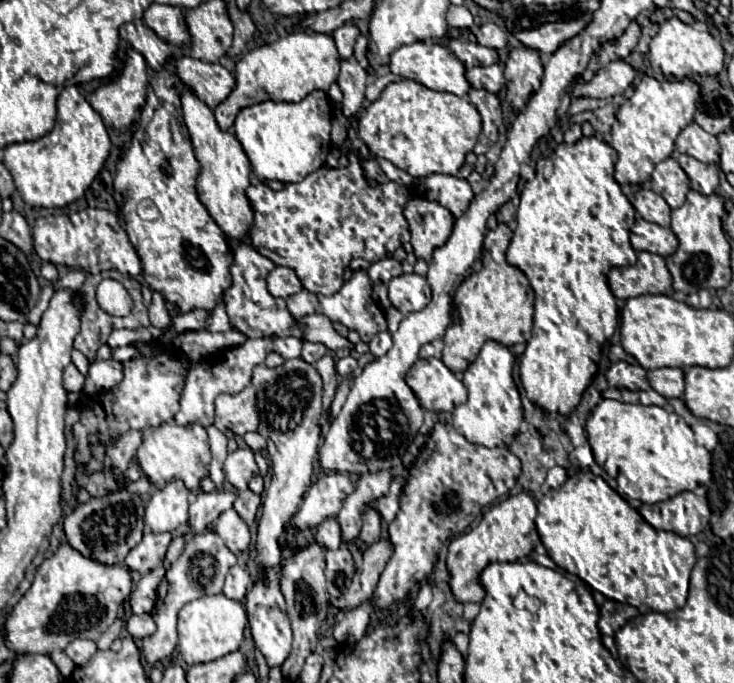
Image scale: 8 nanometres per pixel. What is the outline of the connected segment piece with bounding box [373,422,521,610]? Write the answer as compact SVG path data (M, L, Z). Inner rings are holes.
M437 422L429 434L427 446L423 448L421 456L415 460L415 464L409 470L409 478L407 478L407 484L401 494L399 514L389 524L389 538L391 538L395 552L393 552L391 560L387 562L387 566L379 578L379 584L373 592L373 608L377 608L377 610L391 608L393 604L401 602L409 594L409 590L415 582L425 580L433 572L437 554L439 554L441 546L447 542L447 538L453 536L453 532L455 532L455 536L465 532L465 528L469 526L467 516L473 510L483 510L485 506L492 505L508 494L510 489L515 486L519 474L521 474L521 462L507 448L485 448L485 446L473 444L473 442L465 440L465 436L459 434L451 424Z

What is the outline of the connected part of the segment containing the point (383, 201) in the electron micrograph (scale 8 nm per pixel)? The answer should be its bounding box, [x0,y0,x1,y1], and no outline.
[247,148,409,296]

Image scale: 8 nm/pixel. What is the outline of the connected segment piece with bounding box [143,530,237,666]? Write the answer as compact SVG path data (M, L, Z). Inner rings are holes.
M207 530L205 534L197 534L189 542L189 546L185 546L185 552L181 554L181 558L167 570L167 576L165 576L167 582L169 582L167 594L159 600L159 606L155 606L153 612L151 612L155 624L157 624L157 630L155 630L155 634L151 634L143 640L143 654L145 654L145 660L151 666L173 654L173 650L177 646L177 616L179 616L179 610L195 598L221 594L227 570L235 564L237 564L237 556L221 542L221 538L217 538L217 534L213 530Z

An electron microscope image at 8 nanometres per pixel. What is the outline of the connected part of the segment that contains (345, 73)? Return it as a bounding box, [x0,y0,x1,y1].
[337,58,369,116]

